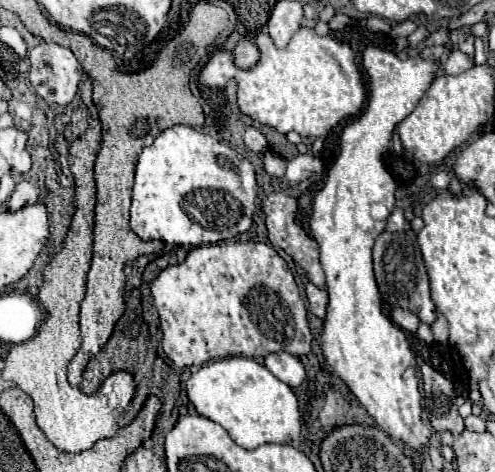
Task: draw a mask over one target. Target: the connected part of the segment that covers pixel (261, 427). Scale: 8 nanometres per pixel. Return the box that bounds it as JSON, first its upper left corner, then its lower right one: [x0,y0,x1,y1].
[187,356,301,450]

